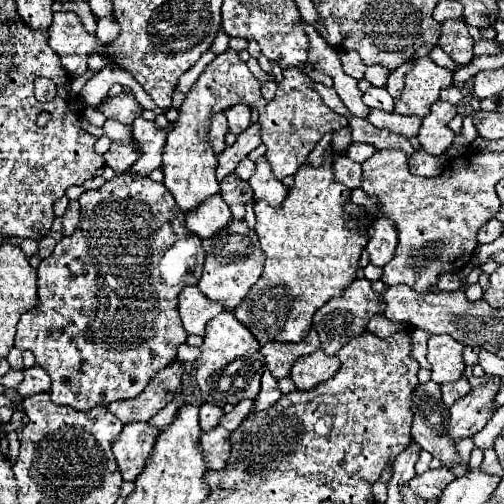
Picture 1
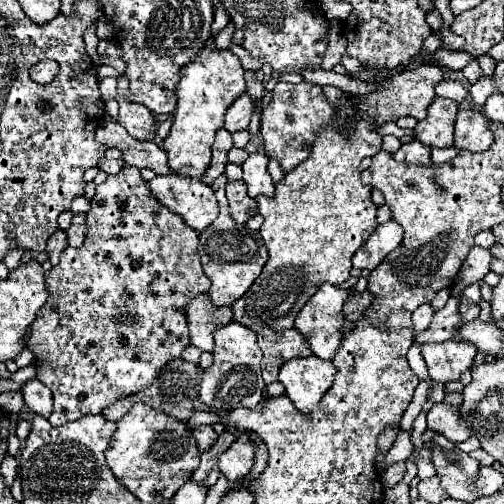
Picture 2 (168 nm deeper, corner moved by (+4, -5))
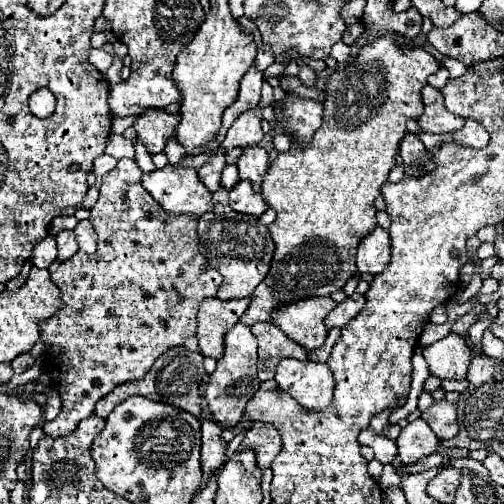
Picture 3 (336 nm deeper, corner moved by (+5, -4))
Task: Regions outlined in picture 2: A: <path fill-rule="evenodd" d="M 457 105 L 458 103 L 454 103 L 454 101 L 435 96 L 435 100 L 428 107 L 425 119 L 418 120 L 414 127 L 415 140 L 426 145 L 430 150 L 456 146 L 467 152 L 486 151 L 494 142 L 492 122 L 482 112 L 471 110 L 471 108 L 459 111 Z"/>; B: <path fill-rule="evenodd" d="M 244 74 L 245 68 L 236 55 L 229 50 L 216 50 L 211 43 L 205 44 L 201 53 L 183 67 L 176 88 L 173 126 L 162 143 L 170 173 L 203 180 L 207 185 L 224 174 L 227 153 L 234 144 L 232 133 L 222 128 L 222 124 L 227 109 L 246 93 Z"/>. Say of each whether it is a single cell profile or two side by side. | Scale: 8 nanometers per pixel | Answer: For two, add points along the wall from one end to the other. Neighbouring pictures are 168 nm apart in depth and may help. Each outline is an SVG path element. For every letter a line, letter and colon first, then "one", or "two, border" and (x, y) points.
A: two, border (458, 110), (453, 125), (454, 145)
B: two, border (221, 128), (214, 135), (211, 145), (211, 157), (202, 179)

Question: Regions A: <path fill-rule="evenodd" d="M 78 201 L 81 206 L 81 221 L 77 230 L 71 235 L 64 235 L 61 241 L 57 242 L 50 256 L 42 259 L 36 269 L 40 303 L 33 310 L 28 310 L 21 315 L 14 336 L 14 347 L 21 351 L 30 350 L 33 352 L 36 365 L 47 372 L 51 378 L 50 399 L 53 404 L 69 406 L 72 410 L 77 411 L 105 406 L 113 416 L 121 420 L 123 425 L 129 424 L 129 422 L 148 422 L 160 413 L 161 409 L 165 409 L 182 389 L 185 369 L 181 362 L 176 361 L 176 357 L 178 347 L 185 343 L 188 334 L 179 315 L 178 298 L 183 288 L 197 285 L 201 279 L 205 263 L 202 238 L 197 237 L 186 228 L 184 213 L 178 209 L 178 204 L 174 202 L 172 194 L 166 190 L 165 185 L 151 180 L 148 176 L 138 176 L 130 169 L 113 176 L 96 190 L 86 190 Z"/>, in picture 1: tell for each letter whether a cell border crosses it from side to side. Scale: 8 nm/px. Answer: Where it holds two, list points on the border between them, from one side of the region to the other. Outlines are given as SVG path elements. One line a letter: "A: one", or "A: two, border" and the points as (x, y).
A: two, border (175, 361), (163, 367), (133, 397), (118, 399), (105, 406)

